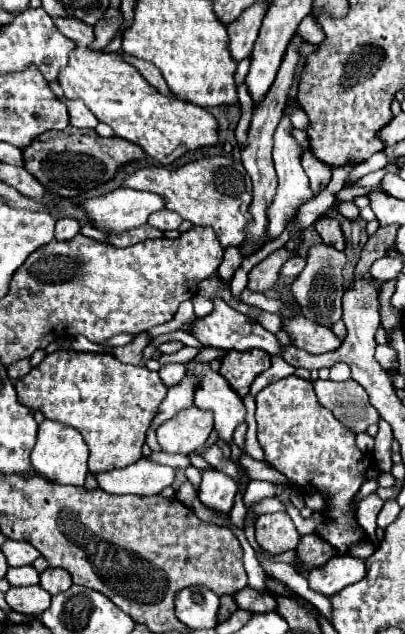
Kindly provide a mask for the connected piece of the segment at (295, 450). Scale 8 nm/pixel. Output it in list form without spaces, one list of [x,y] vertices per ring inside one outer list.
[[[289,376],[269,384],[255,396],[255,402],[257,440],[265,452],[265,462],[287,476],[291,486],[323,492],[325,522],[317,526],[315,532],[325,542],[333,544],[339,554],[347,554],[351,546],[367,538],[355,518],[355,498],[365,482],[367,468],[373,464],[373,456],[357,448],[355,432],[323,408],[315,396],[313,384],[299,376]]]

